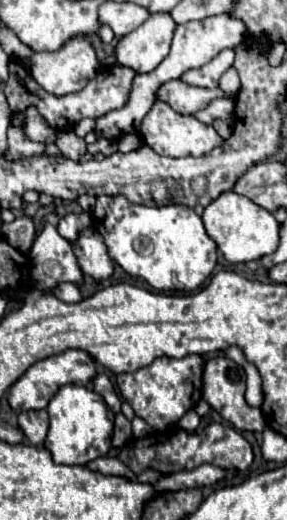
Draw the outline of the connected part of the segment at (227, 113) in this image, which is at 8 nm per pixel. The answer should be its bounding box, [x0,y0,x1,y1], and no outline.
[194,98,235,124]

